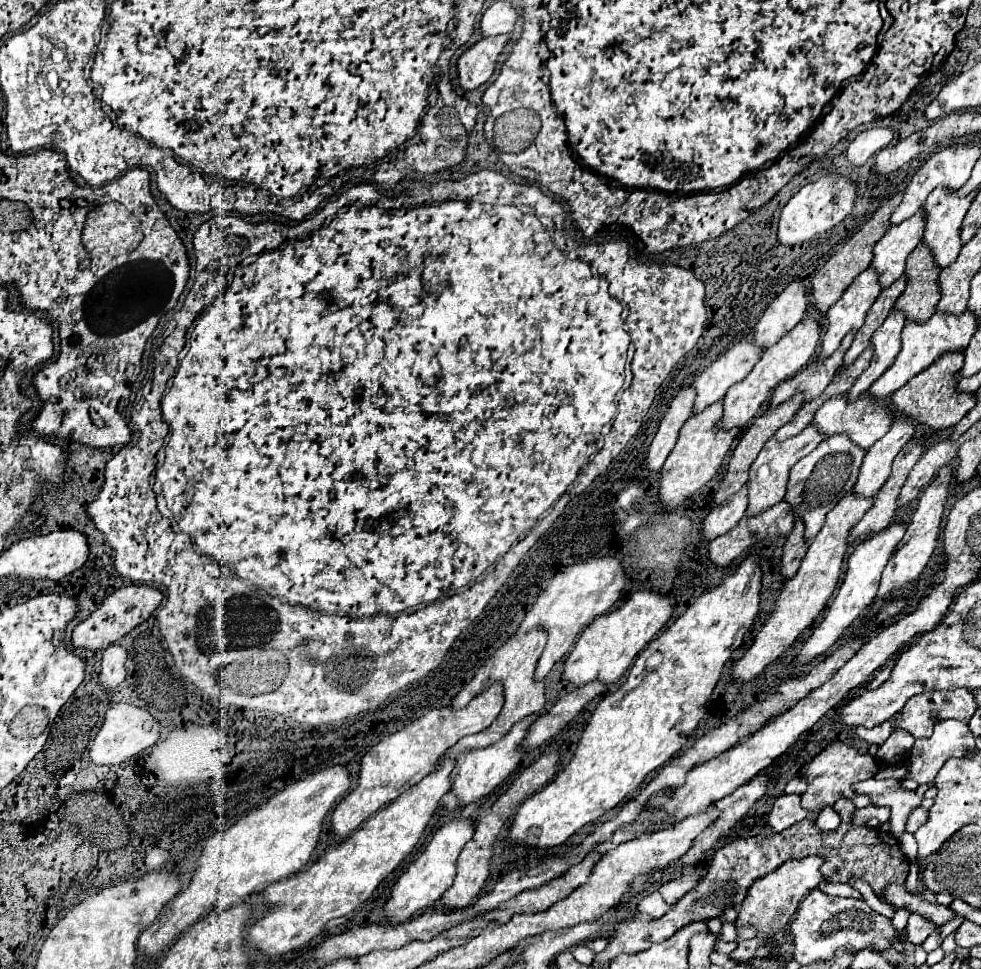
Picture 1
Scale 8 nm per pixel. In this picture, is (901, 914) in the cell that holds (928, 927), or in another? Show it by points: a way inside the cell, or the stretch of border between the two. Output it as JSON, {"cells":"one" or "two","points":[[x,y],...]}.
{"cells":"two","points":[[903,936],[905,926],[907,926],[907,920],[909,920],[909,916],[911,916],[911,914]]}

